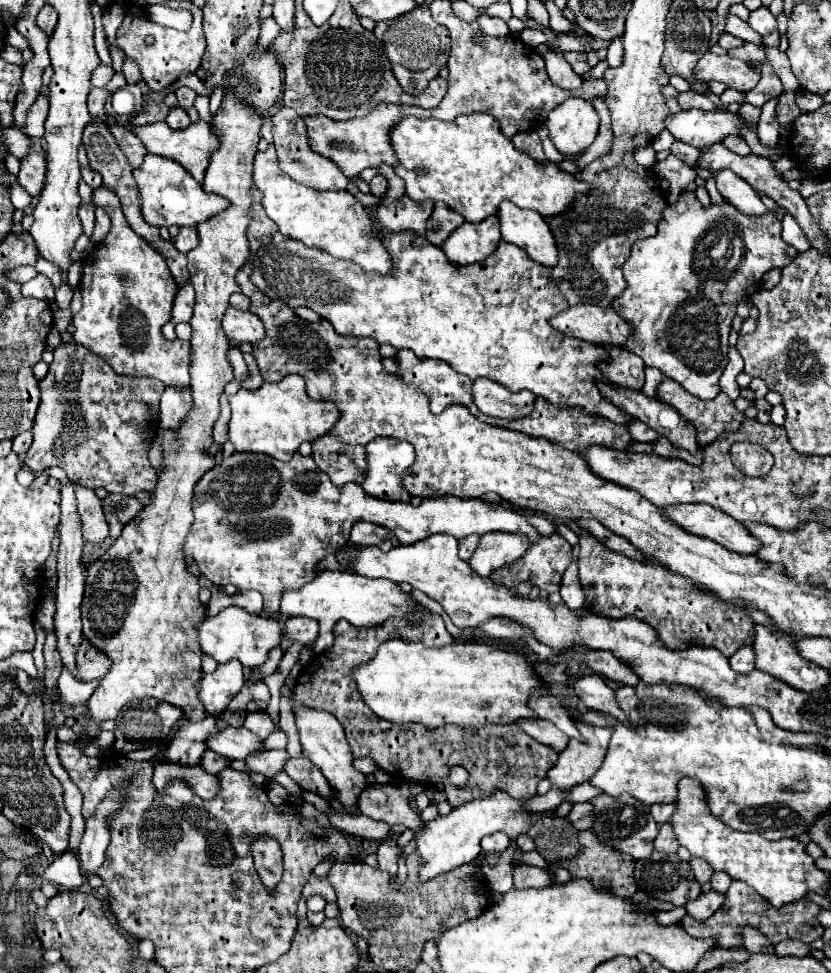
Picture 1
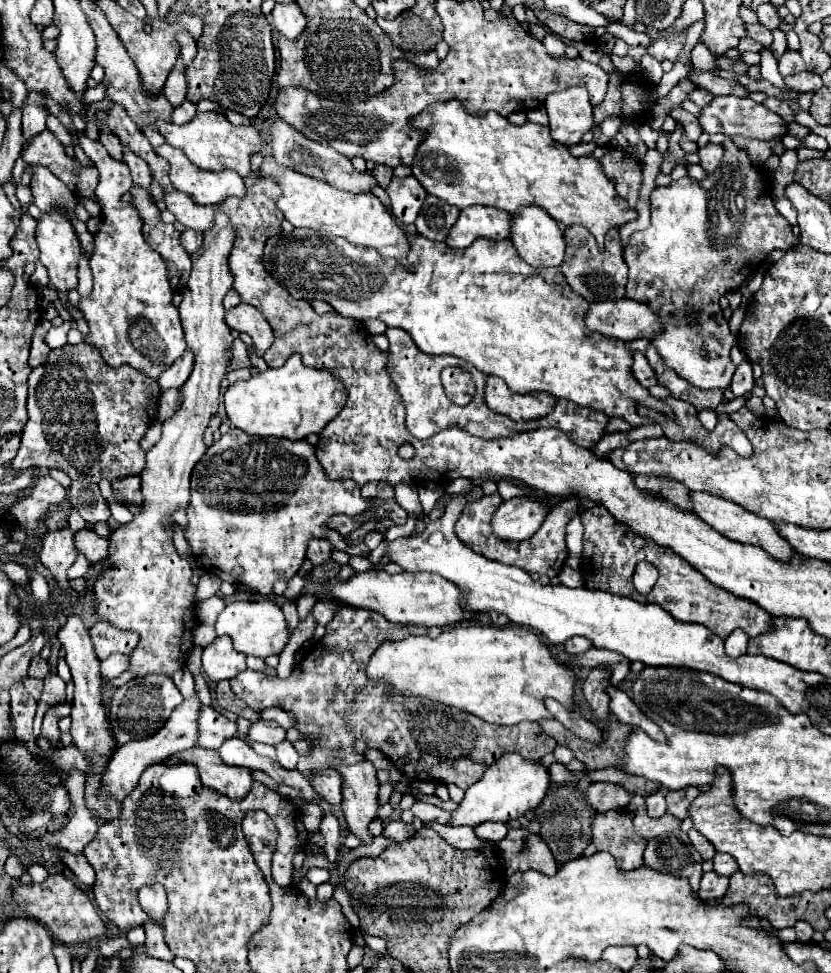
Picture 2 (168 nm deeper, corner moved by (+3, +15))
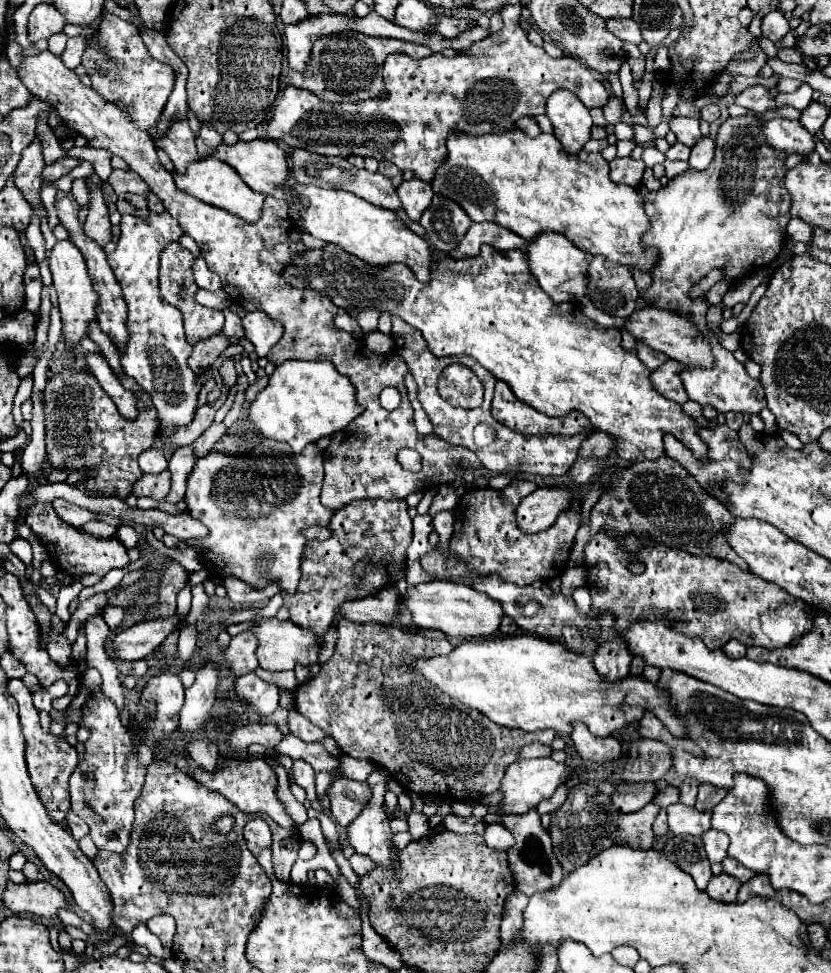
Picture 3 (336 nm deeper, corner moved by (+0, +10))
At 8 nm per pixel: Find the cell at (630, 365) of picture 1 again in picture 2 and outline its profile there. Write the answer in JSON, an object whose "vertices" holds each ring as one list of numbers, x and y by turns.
{"vertices":[[632,352,632,356,634,356,634,366,632,366,634,378,636,378,642,386,646,386,646,388,650,388,652,384,656,384,656,374,654,374,654,370,650,368,646,356,644,356,642,352]]}

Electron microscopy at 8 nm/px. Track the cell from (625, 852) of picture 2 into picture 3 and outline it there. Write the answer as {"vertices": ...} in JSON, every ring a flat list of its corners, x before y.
{"vertices":[[655,803,645,805,643,809,621,815,619,819,619,831,611,837,613,841,625,841,633,849,649,849,653,847,653,821,659,813,659,807]]}

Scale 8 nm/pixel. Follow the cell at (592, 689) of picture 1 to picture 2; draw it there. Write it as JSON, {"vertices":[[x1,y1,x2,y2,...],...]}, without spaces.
{"vertices":[[608,686,606,690,608,690,608,696,610,696,610,710,616,714,616,718,618,718,620,722,626,722,626,724,632,724,632,726,642,728,642,730,644,730,646,734,650,734,654,740,666,738,664,732,662,732,648,716,644,716,644,714,638,710,638,706,630,700,630,696,628,696,626,692,622,692,622,690,614,688,614,686]]}

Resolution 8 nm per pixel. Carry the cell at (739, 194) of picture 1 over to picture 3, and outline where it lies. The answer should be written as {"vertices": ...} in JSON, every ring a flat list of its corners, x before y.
{"vertices":[[701,137,693,147,691,147,691,157,689,157,689,167,691,169,707,169,709,163,713,161,715,153,715,143,711,137]]}

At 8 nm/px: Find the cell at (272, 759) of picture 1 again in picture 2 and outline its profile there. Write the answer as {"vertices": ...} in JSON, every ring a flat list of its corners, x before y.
{"vertices":[[282,740,282,742,278,744,278,762,280,762,280,766,286,768,286,770,296,768,298,752,296,752,296,748,294,748,288,740]]}

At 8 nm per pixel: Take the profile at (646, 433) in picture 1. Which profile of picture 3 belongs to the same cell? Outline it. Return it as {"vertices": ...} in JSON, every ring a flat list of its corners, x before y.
{"vertices":[[595,431,587,435,587,439,583,441,579,449,579,457,607,457,609,453,613,453,613,449,615,449,613,437,603,431]]}

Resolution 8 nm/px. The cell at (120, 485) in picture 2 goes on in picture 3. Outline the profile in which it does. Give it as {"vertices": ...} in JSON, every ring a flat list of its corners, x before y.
{"vertices":[[165,469,163,473,149,473,149,475,143,475,135,485,133,485,133,495,137,497,151,497,151,499,165,499,167,493,171,489,171,473,169,469]]}

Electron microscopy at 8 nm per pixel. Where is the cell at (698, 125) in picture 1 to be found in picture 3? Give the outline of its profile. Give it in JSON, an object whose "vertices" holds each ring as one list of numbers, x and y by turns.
{"vertices":[[771,119,763,125,767,143,785,153,809,155,815,151,815,135,811,135,799,121]]}

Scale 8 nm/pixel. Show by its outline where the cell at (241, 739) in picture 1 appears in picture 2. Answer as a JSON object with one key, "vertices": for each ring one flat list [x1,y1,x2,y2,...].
{"vertices":[[258,720,250,724,246,742,254,744,254,742,262,742,262,744,278,744,280,740,284,740,286,730,280,728,276,722,268,722,268,720]]}

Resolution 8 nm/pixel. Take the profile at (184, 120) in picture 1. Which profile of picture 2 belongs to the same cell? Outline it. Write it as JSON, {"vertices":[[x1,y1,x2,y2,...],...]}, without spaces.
{"vertices":[[184,100,180,106,174,108,170,120,172,120,174,124,186,124,186,122,190,122,190,120,194,118,194,114,196,114,196,104]]}

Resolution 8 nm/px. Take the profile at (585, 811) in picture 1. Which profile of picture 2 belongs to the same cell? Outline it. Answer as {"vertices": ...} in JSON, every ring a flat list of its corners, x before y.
{"vertices":[[592,782,586,792,584,798,588,800,588,804,596,810,596,812,608,812,608,810,616,810,620,806,626,806,630,800,630,794,620,788,618,784,610,784,610,782]]}

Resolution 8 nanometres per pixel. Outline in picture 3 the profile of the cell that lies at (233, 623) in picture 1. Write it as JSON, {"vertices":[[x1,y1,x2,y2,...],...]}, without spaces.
{"vertices":[[275,617,271,619,257,619,259,625,253,629,257,639,259,639,259,649,257,649,257,659,259,667,265,671,285,671,293,669,295,665,313,665,319,663,319,649,323,645,321,637,315,637,309,629,299,629,293,621,277,621]]}

